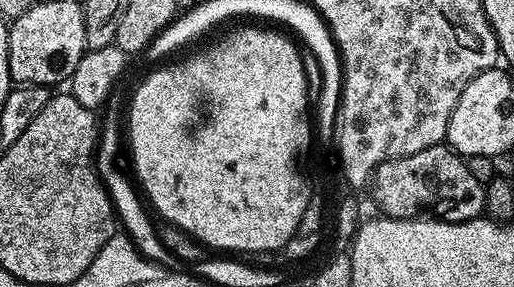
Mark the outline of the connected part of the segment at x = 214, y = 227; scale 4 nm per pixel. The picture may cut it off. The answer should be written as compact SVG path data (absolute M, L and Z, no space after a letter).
M240 28L237 32L232 32L229 36L221 38L217 44L209 46L205 52L197 54L193 60L180 60L177 64L168 64L165 68L160 68L157 72L152 72L140 85L136 88L136 93L132 96L132 105L128 108L128 128L126 124L126 140L132 143L132 164L136 167L135 179L138 181L139 187L142 189L143 195L146 197L147 203L151 205L153 209L157 208L170 223L176 228L181 228L184 232L189 232L196 240L201 240L208 248L221 248L221 253L236 253L244 254L240 252L277 252L279 253L283 249L284 244L290 241L291 235L294 234L295 229L298 228L298 222L302 219L302 214L305 213L306 204L310 195L310 188L308 188L308 180L300 173L300 166L302 167L301 154L307 153L310 146L308 143L313 143L314 140L314 128L310 123L308 125L308 76L304 73L304 60L300 57L300 52L283 36L280 32L267 32L264 28Z

